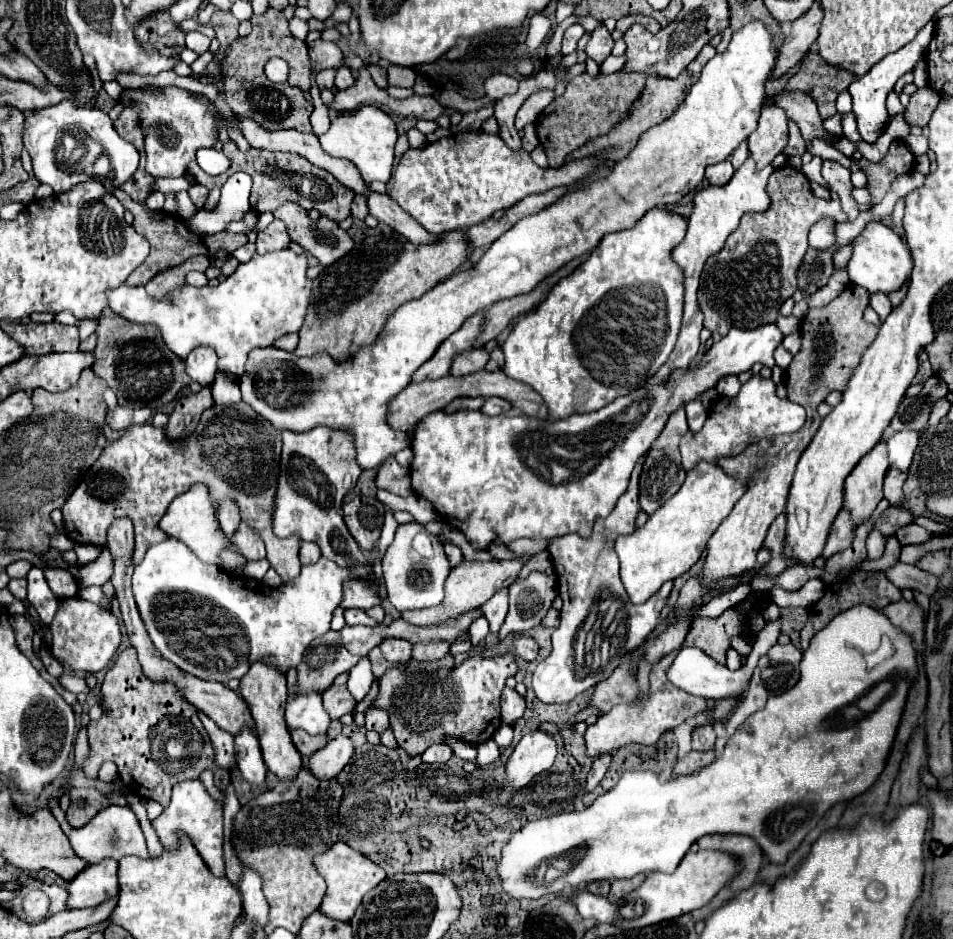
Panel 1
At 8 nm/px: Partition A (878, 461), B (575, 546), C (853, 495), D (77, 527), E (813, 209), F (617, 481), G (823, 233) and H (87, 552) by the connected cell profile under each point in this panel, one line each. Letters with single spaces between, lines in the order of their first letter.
A C
B
D
E
F
G
H

